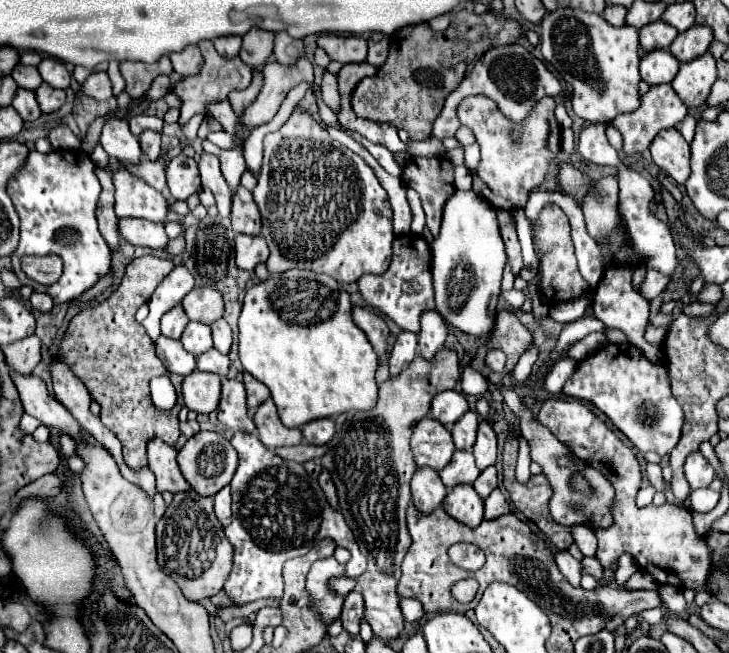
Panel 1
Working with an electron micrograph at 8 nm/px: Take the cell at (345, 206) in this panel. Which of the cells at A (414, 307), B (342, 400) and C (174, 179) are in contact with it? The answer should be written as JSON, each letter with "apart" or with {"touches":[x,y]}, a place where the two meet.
{"A":{"touches":[388,265]},"B":{"touches":[310,270]},"C":"apart"}

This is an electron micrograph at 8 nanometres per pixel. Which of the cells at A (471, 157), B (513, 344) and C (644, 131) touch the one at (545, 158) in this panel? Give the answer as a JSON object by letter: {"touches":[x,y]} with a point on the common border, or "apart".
{"A":{"touches":[479,153]},"B":"apart","C":"apart"}

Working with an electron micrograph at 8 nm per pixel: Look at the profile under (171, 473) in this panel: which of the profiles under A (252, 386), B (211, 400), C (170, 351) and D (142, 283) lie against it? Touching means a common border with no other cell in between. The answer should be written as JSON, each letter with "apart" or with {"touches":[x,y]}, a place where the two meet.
{"A":"apart","B":"apart","C":"apart","D":{"touches":[160,440]}}

